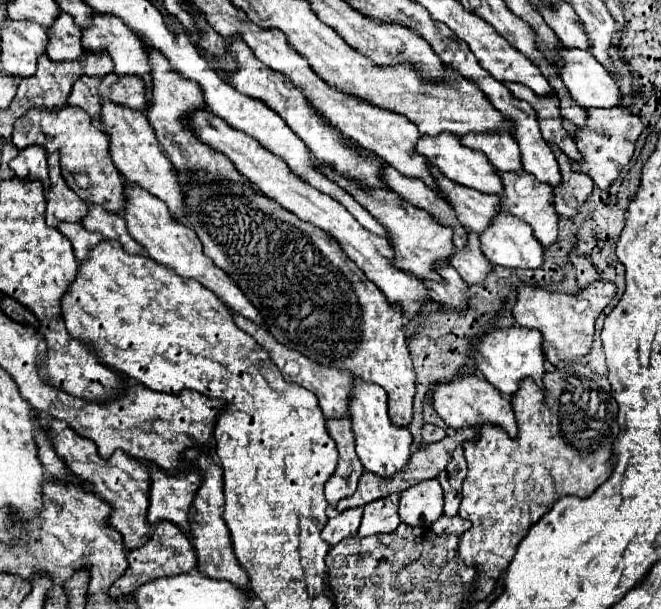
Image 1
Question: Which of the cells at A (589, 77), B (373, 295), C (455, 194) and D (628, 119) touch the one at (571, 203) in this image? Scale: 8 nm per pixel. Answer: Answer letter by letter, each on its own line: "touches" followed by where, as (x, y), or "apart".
A: apart
B: apart
C: apart
D: touches (589, 177)

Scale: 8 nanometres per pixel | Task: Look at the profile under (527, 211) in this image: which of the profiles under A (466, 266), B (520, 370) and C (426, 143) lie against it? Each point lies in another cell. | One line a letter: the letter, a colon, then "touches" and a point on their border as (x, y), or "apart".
A: apart
B: apart
C: touches (501, 182)

